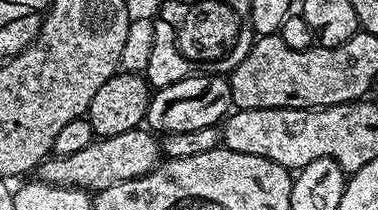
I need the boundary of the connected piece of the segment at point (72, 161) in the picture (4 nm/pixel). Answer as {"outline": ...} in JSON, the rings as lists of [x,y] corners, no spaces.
{"outline":[[[138,127],[131,131],[123,131],[123,135],[95,139],[75,155],[50,155],[37,166],[35,173],[40,180],[49,185],[100,191],[107,187],[115,187],[115,183],[127,183],[127,179],[147,175],[157,168],[162,157],[162,146],[158,138],[148,128]]]}

